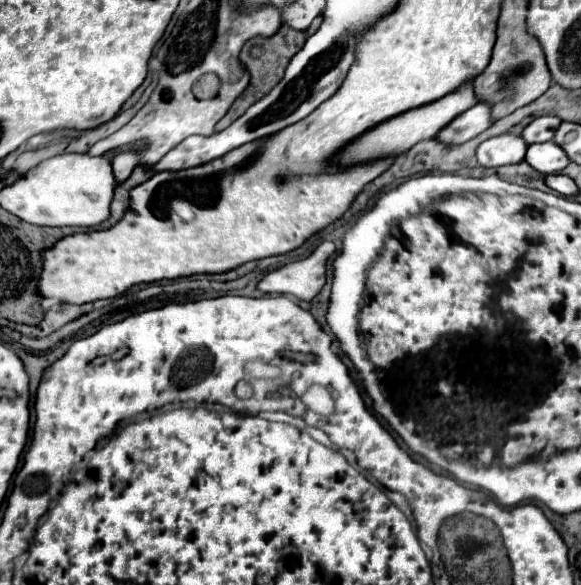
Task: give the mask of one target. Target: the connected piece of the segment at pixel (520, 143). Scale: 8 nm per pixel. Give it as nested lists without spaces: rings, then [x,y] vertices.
[[[497,135],[487,139],[477,149],[477,159],[483,167],[515,165],[525,159],[527,143],[519,135]]]

